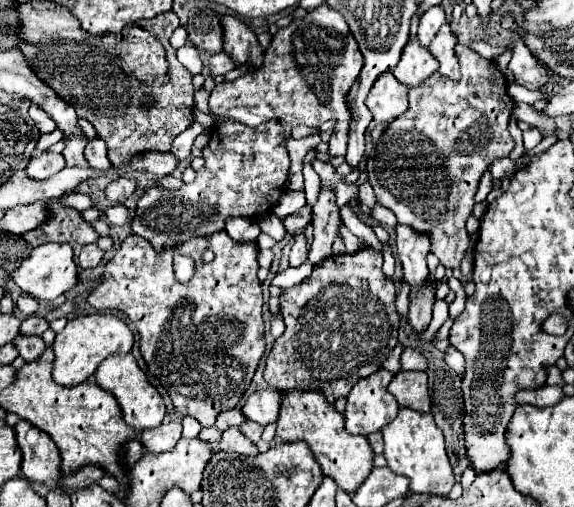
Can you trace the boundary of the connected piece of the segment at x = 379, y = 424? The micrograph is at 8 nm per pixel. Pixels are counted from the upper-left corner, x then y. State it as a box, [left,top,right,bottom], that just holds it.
[346,369,398,435]

